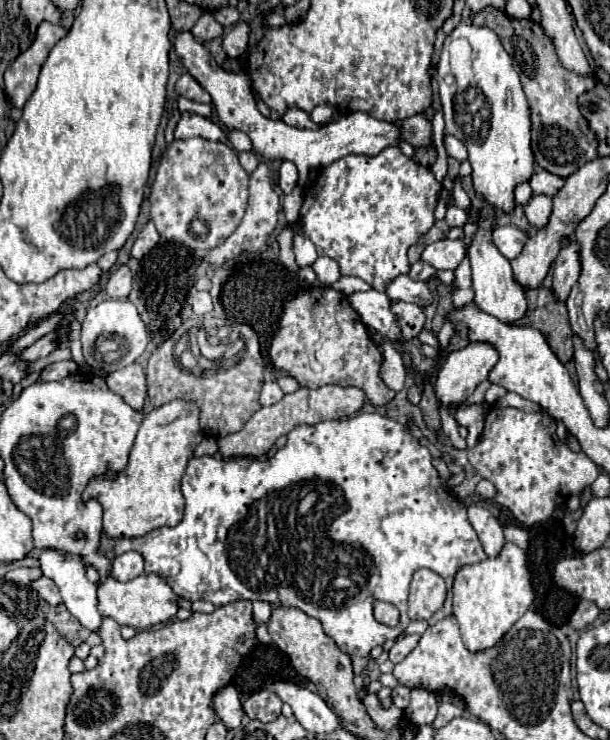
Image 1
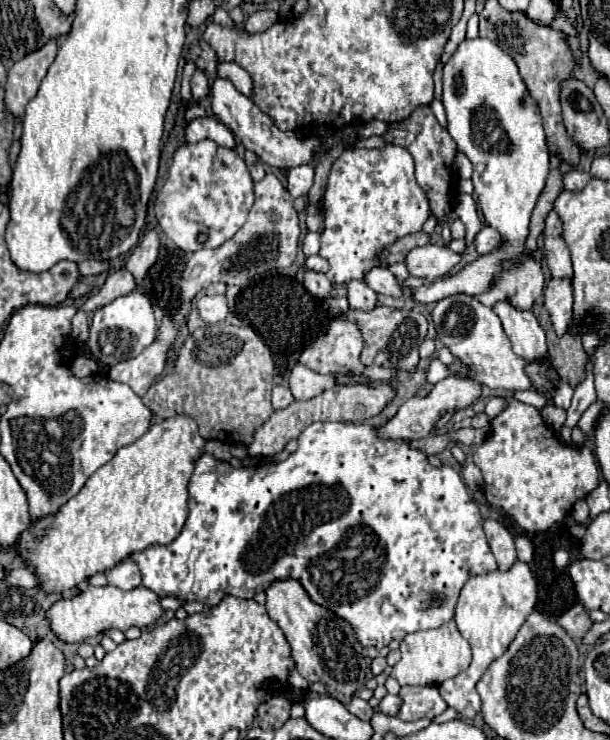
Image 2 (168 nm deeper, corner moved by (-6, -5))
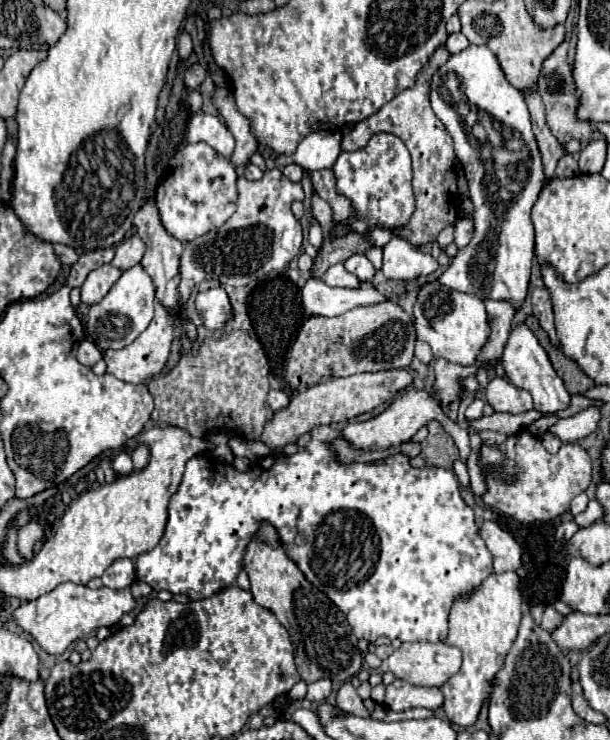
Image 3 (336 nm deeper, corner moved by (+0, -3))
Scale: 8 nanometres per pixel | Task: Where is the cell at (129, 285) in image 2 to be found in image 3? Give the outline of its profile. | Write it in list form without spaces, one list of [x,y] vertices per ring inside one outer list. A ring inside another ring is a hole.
[[[102,265],[88,273],[84,285],[82,285],[82,303],[94,305],[102,301],[102,297],[110,291],[110,287],[118,281],[122,271],[114,265]]]

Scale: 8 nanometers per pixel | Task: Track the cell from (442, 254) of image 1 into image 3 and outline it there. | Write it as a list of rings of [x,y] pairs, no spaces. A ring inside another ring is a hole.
[[[394,237],[382,249],[382,273],[386,279],[394,281],[412,281],[418,277],[432,275],[439,267],[439,263],[432,255],[422,253],[408,241]]]

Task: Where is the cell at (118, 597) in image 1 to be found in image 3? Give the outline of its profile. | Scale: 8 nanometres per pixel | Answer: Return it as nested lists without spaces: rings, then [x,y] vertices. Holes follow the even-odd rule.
[[[62,583],[50,593],[38,597],[36,601],[22,603],[18,609],[12,611],[12,619],[18,627],[24,629],[24,633],[32,635],[34,641],[48,651],[50,655],[62,655],[70,643],[76,639],[82,639],[90,635],[98,627],[112,627],[118,623],[122,613],[128,613],[134,609],[134,597],[130,595],[130,589],[90,589],[86,585],[76,583]]]

